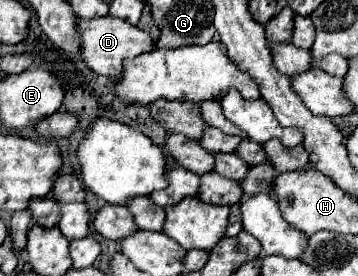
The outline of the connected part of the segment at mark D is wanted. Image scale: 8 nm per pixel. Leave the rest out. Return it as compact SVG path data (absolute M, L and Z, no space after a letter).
M103 16L103 18L91 18L91 20L79 20L79 32L83 38L83 62L97 74L111 76L115 80L121 80L123 72L123 60L135 58L143 52L151 52L155 48L155 42L149 32L139 30L137 26L127 24L125 20Z

